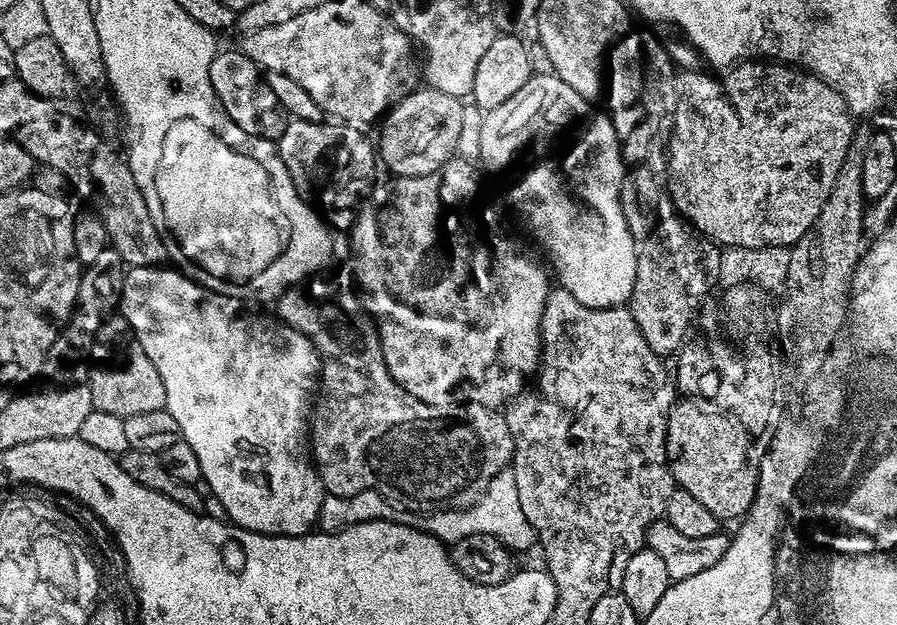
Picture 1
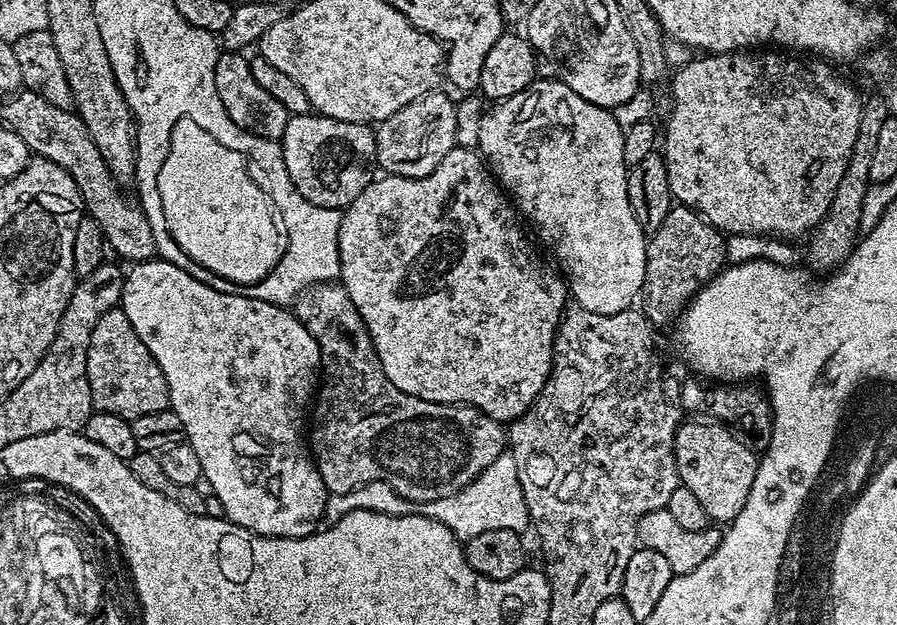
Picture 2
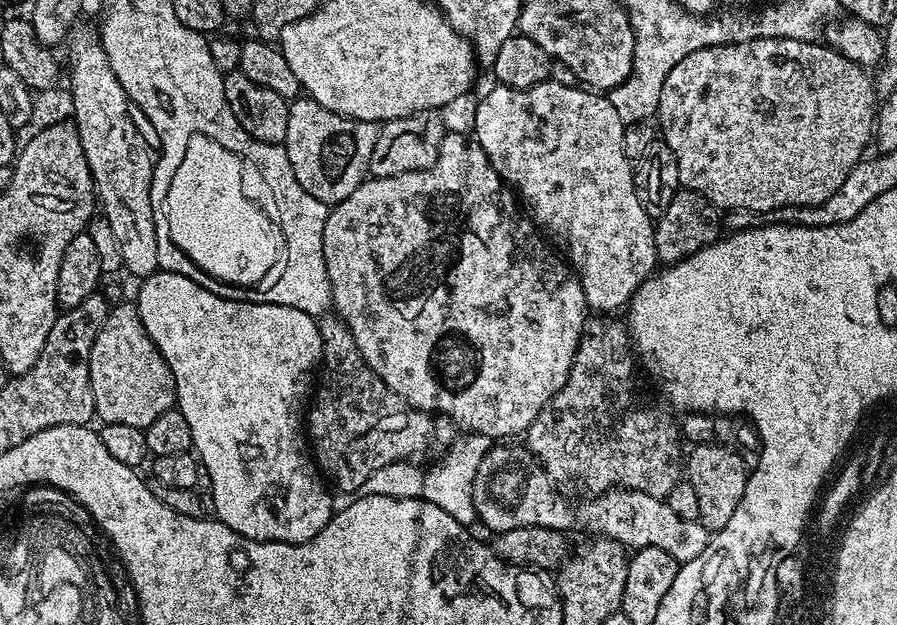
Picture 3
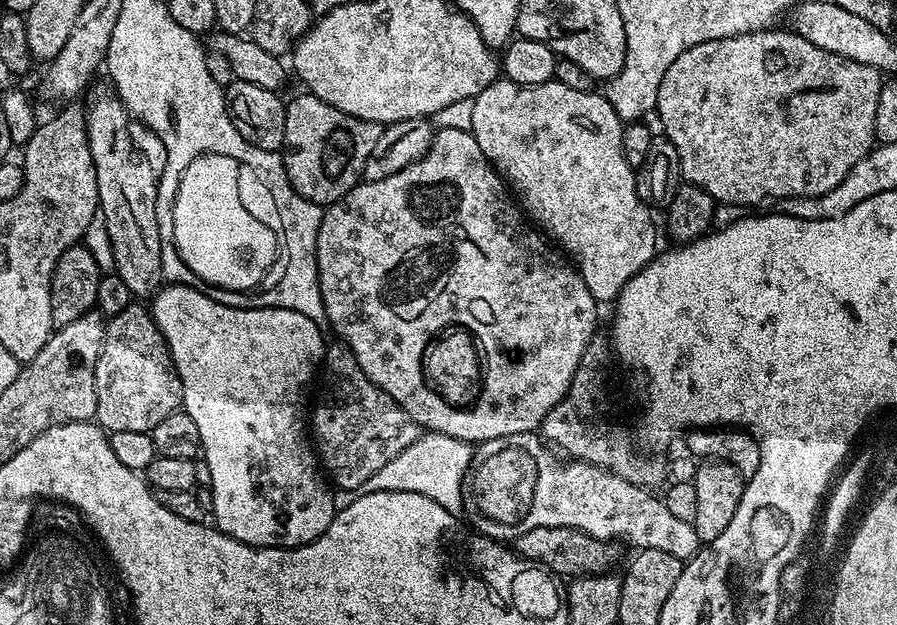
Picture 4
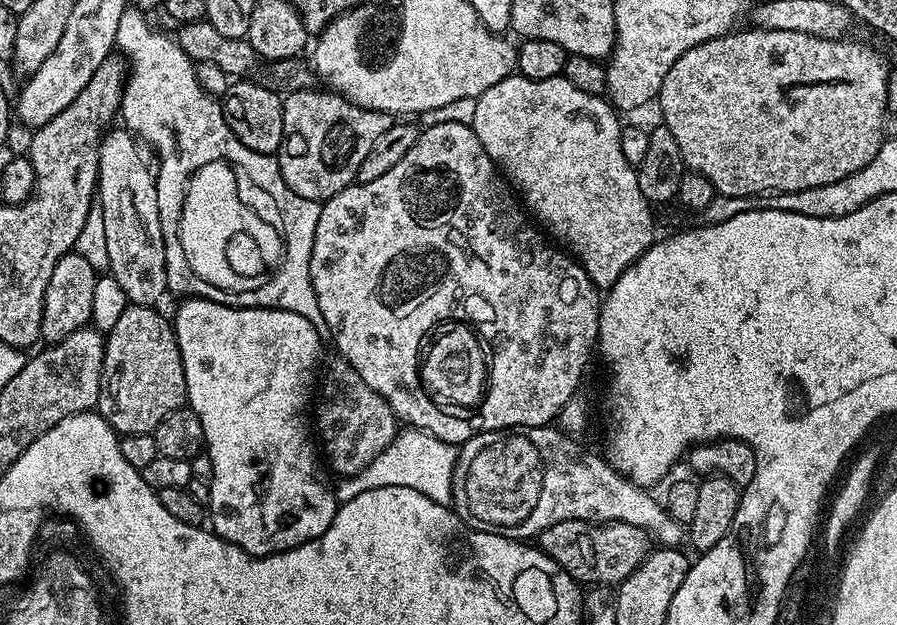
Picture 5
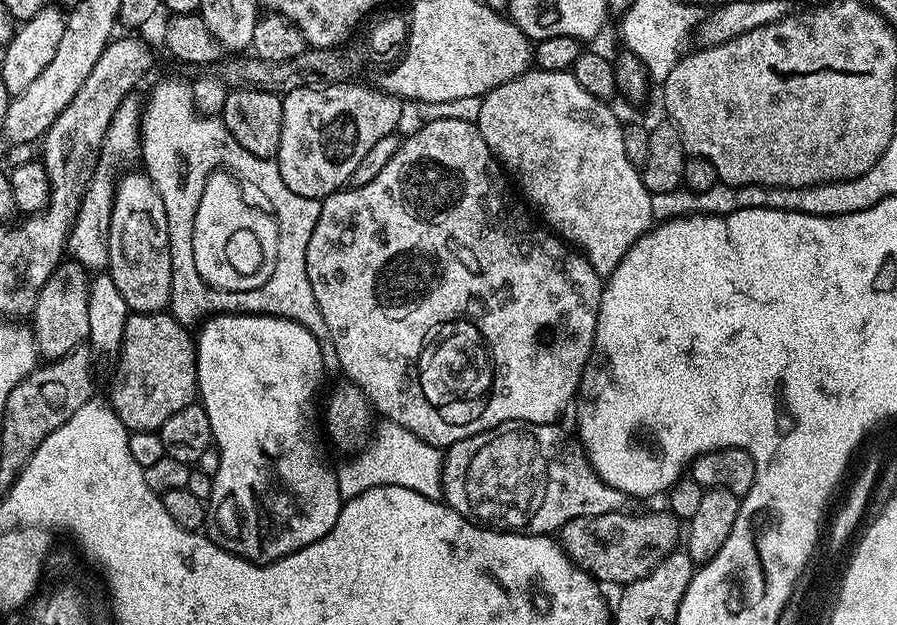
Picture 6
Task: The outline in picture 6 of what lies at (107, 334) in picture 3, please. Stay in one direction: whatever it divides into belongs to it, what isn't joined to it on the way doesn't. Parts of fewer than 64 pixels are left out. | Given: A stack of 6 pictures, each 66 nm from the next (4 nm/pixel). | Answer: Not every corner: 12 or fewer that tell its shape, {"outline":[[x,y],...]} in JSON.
{"outline":[[129,315],[110,403],[156,432],[197,399],[193,333]]}

